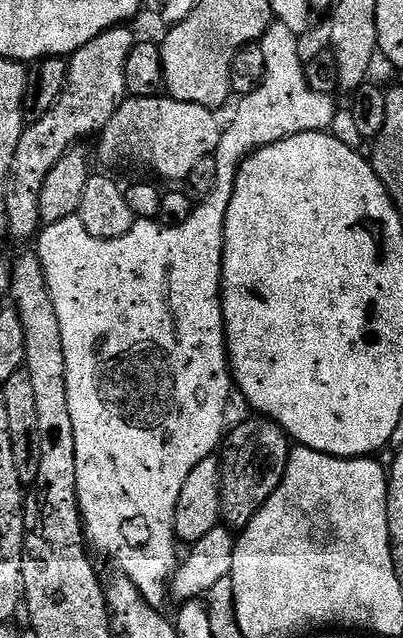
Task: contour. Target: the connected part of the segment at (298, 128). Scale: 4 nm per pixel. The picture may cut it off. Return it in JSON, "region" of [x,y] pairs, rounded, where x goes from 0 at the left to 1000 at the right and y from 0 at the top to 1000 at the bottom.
{"region":[[[690,31],[675,33],[672,42],[653,53],[648,61],[648,71],[655,82],[655,107],[660,116],[653,122],[653,129],[643,136],[635,138],[618,149],[608,149],[591,155],[593,168],[583,172],[583,180],[573,185],[573,193],[561,193],[558,202],[551,205],[546,213],[546,224],[538,226],[538,232],[529,243],[533,255],[538,257],[538,288],[529,295],[529,301],[519,301],[514,309],[501,312],[486,321],[484,329],[469,339],[469,345],[459,345],[459,351],[447,354],[407,354],[402,348],[392,345],[345,345],[337,346],[335,356],[325,359],[310,370],[298,373],[233,373],[231,368],[211,357],[211,351],[199,345],[194,335],[171,339],[171,345],[141,345],[124,351],[104,356],[102,365],[94,368],[92,397],[102,414],[107,415],[107,425],[112,426],[112,439],[122,445],[122,458],[132,464],[132,480],[141,483],[141,498],[151,502],[151,539],[161,539],[161,577],[166,578],[166,600],[171,602],[171,652],[181,652],[181,690],[191,690],[191,777],[196,779],[196,799],[206,804],[206,821],[211,826],[211,835],[221,845],[223,854],[236,856],[256,868],[268,868],[290,886],[298,887],[303,898],[323,909],[328,915],[337,918],[350,928],[350,934],[357,937],[370,948],[387,953],[402,951],[402,944],[419,937],[419,914],[439,892],[439,873],[434,875],[434,856],[439,857],[439,845],[434,842],[434,804],[439,803],[439,784],[449,777],[449,765],[459,765],[459,759],[469,752],[469,740],[479,740],[479,734],[489,734],[489,727],[499,727],[499,721],[526,716],[546,704],[548,694],[556,691],[558,679],[553,672],[563,668],[563,629],[573,624],[573,611],[578,618],[578,588],[568,572],[568,563],[563,560],[563,516],[553,506],[553,371],[558,370],[558,339],[563,337],[563,328],[568,326],[568,313],[578,307],[583,299],[583,270],[593,263],[596,254],[605,248],[615,248],[618,243],[643,234],[645,229],[665,229],[680,223],[692,223],[700,216],[715,216],[730,210],[767,210],[774,207],[811,207],[824,202],[821,196],[831,191],[831,154],[816,147],[799,147],[797,144],[777,144],[777,138],[767,138],[762,130],[762,113],[757,108],[757,91],[742,86],[742,66],[747,66],[744,55],[727,52],[712,39]]]}

